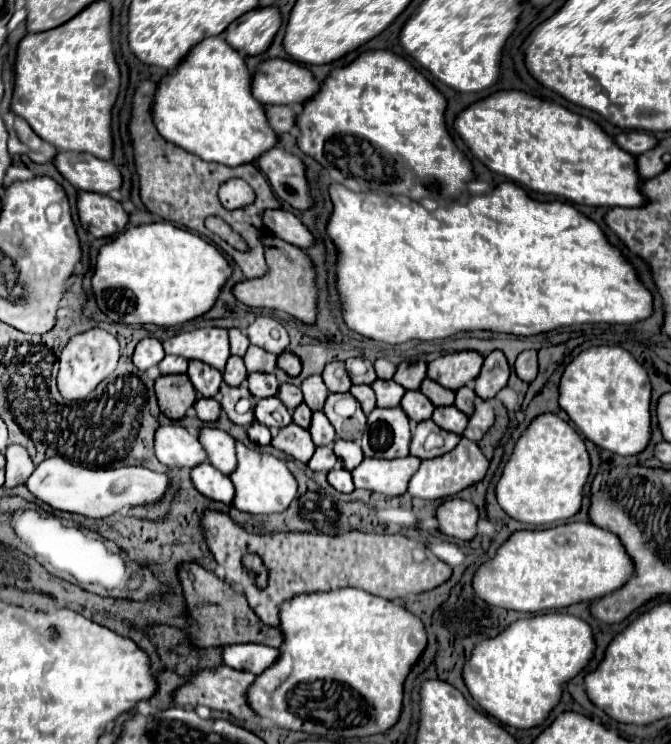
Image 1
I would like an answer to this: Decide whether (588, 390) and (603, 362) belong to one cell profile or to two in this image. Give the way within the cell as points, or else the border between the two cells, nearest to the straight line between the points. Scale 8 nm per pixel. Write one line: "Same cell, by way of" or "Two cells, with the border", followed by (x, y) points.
Same cell, by way of (591, 373)

